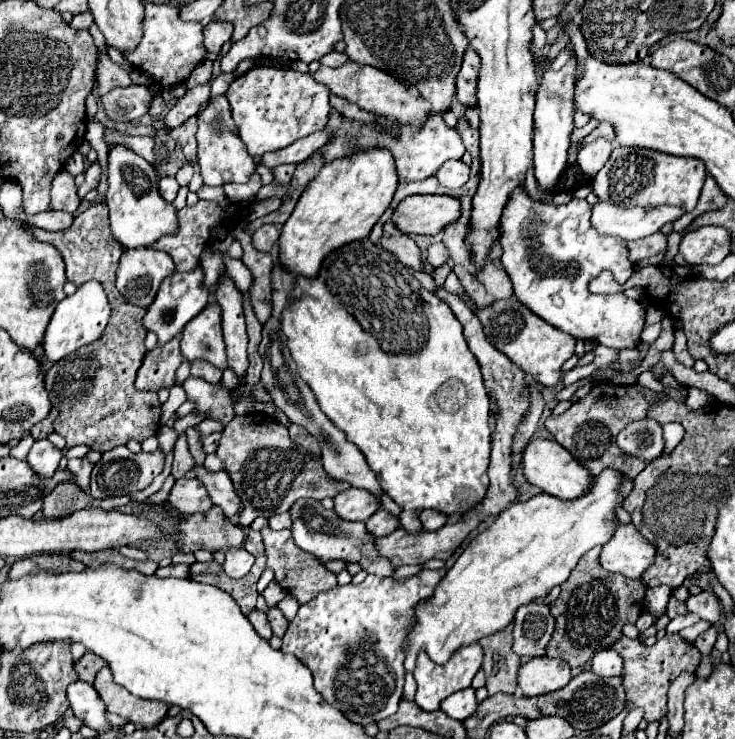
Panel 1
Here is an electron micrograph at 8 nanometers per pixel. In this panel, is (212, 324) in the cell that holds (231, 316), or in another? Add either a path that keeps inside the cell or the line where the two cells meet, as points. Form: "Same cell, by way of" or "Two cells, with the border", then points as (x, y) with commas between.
Two cells, with the border (213, 298), (220, 304), (222, 310), (222, 329), (223, 338), (225, 341), (228, 368)

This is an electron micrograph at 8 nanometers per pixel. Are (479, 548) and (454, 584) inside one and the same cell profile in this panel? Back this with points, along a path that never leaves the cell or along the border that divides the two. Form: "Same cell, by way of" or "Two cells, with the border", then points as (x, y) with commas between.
Same cell, by way of (470, 572)

